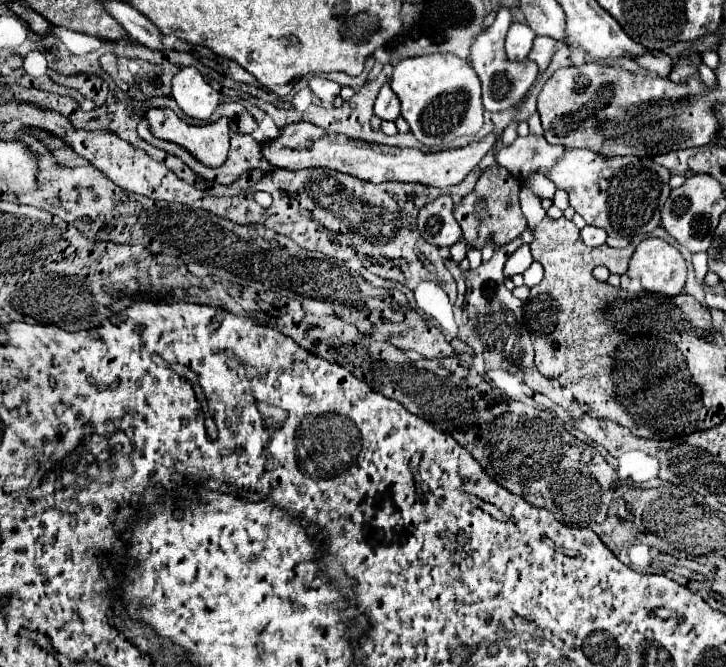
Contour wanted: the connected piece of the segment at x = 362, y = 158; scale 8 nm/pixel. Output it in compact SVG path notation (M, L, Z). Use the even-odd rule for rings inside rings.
M286 126L280 138L264 144L264 156L276 168L286 170L332 168L368 182L418 182L424 186L446 188L460 184L468 176L468 172L472 172L474 166L496 144L496 140L498 134L488 134L462 148L424 154L414 148L392 148L382 144L370 144L364 140L354 140L342 134L328 134L318 126Z

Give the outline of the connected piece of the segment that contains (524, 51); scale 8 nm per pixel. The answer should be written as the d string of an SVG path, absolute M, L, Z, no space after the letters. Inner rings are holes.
M512 24L506 36L506 54L510 60L524 60L528 58L530 50L532 50L532 42L534 42L536 34L526 26L526 24Z

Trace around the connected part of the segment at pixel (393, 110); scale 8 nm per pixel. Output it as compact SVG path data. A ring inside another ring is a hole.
M384 84L374 102L374 114L380 120L396 120L400 116L400 100L392 92L390 84Z

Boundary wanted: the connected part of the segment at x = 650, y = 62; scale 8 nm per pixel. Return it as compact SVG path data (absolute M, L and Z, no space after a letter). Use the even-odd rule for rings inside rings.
M656 52L656 54L642 54L640 58L636 58L636 62L648 70L654 76L660 78L668 78L670 68L672 68L672 58L666 52Z

